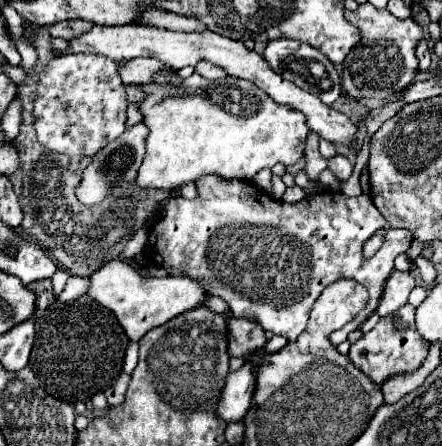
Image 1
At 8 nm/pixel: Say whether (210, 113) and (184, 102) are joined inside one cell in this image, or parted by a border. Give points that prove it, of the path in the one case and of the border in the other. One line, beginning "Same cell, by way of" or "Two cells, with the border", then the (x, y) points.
Same cell, by way of (197, 104)

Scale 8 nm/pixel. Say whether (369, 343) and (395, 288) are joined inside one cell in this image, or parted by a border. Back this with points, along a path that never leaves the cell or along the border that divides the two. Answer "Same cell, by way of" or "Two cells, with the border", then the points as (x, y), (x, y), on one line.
Two cells, with the border (381, 317), (389, 316), (391, 313), (394, 313), (396, 312), (396, 310), (399, 310), (404, 304), (408, 303)

